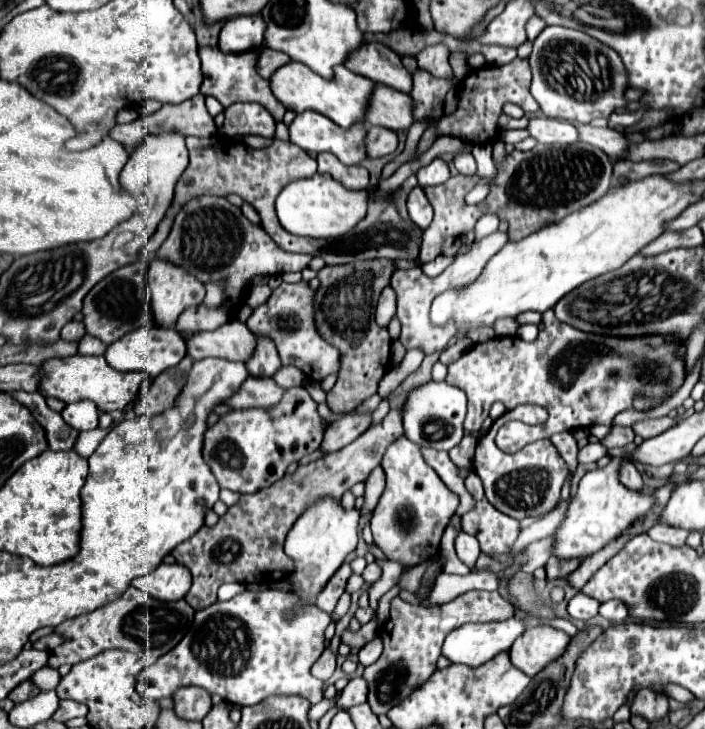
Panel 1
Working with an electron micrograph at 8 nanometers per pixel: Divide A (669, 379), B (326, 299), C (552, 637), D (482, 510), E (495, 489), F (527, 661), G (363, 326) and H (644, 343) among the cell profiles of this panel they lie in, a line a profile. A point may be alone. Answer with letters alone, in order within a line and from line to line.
A H
B G
C F
D
E

